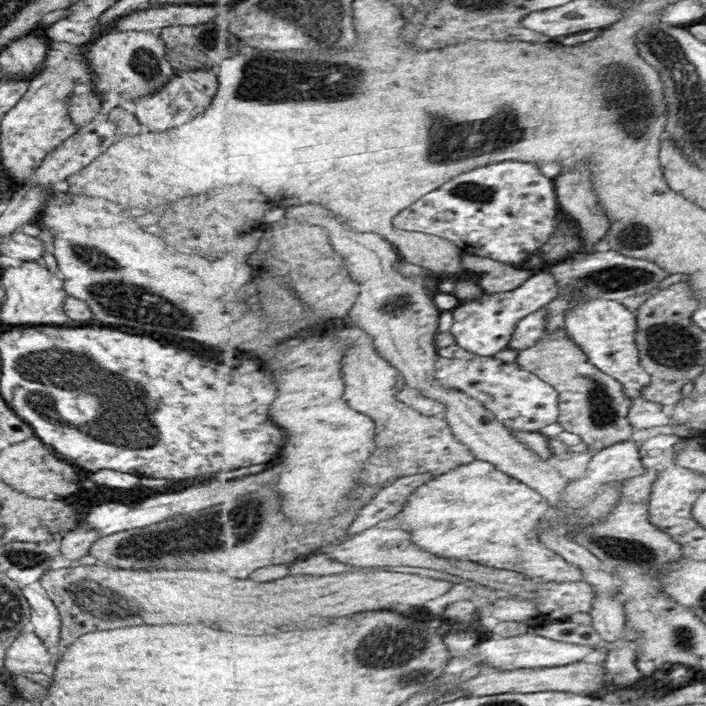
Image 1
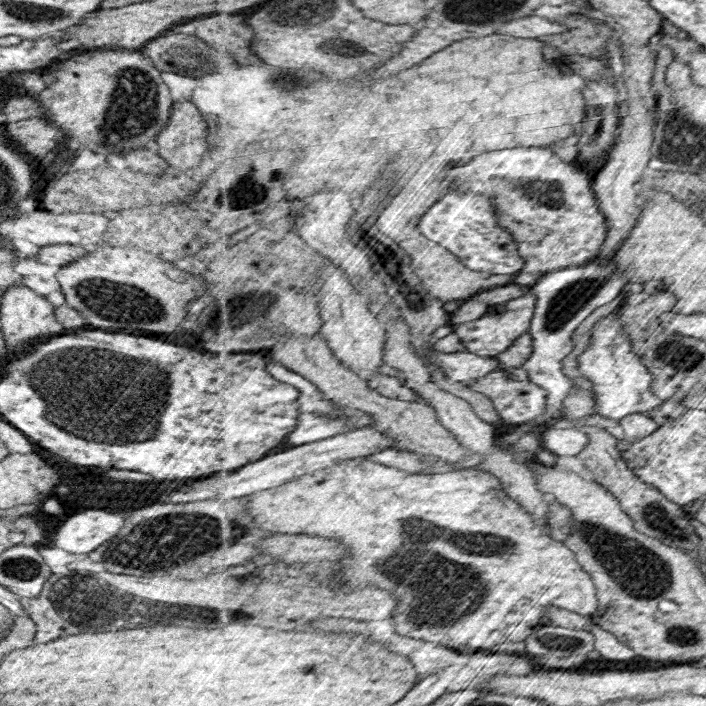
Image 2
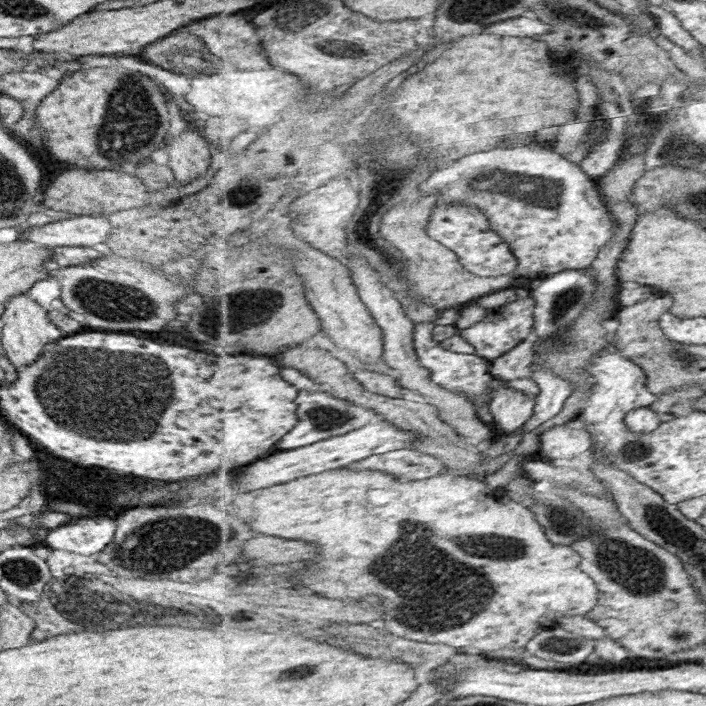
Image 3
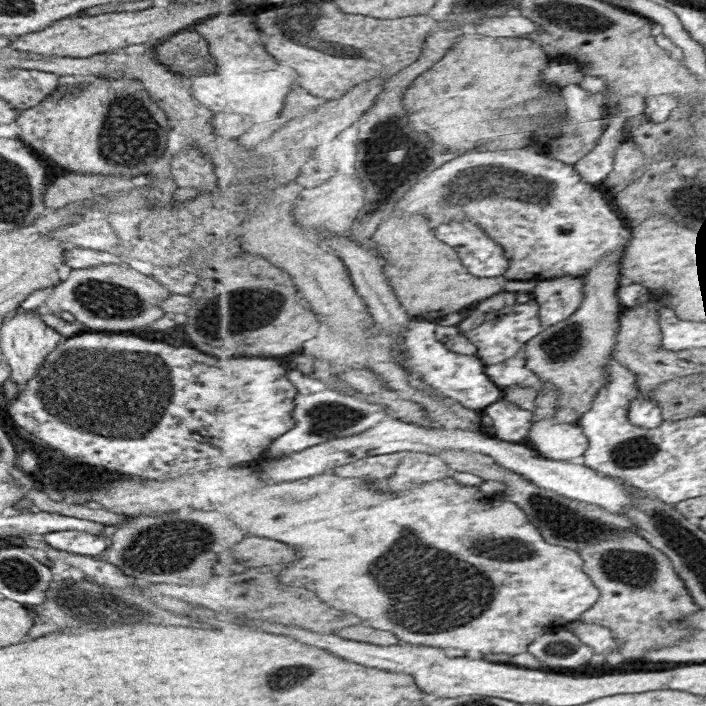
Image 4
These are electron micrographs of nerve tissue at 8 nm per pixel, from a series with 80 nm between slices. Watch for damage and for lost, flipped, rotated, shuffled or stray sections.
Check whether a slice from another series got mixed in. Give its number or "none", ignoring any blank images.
none

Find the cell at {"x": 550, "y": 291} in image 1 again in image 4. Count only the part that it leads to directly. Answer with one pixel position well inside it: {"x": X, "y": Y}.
{"x": 501, "y": 337}

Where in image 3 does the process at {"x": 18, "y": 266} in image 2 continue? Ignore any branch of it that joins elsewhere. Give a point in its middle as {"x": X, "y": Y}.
{"x": 46, "y": 293}

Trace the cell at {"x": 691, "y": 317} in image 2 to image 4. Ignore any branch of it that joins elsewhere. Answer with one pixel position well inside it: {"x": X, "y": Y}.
{"x": 678, "y": 335}

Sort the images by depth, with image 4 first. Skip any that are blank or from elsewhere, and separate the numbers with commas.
4, 3, 2, 1

